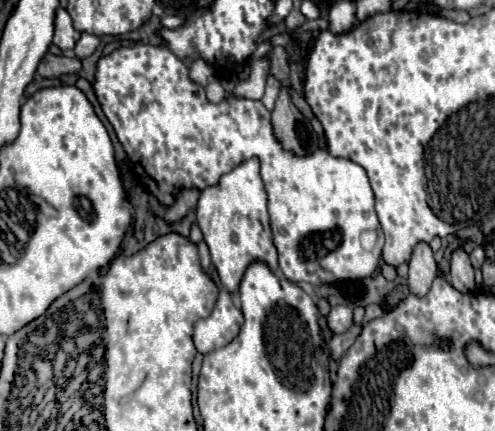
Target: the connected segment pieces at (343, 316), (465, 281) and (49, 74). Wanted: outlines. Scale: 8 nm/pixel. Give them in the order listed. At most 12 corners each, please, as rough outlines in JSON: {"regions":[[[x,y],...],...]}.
{"regions":[[[332,306],[328,326],[342,334],[352,326],[350,306]],[[460,248],[452,254],[450,282],[458,292],[472,292],[474,268]],[[44,54],[38,72],[44,78],[80,72],[78,58]]]}

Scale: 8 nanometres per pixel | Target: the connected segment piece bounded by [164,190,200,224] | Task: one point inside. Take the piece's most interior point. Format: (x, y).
(187, 199)

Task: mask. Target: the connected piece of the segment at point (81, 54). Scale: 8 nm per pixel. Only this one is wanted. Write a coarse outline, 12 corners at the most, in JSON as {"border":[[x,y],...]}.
{"border":[[82,34],[74,54],[78,58],[90,56],[98,48],[94,34]]}

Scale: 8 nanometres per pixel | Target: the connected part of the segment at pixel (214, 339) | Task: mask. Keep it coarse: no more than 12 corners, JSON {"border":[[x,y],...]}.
{"border":[[220,288],[212,314],[194,324],[196,350],[208,354],[238,336],[244,316]]}

